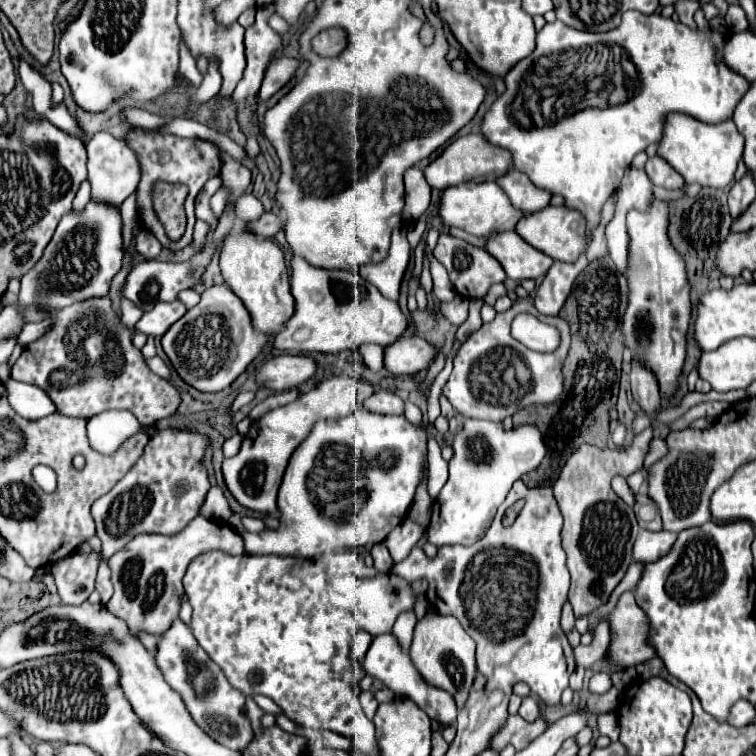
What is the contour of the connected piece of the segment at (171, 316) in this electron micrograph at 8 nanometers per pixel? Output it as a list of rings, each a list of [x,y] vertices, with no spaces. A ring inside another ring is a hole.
[[[181,300],[175,302],[157,302],[157,306],[151,312],[145,312],[143,318],[137,322],[137,330],[145,332],[147,336],[163,336],[165,330],[175,324],[179,318],[183,318],[187,312],[185,304]]]

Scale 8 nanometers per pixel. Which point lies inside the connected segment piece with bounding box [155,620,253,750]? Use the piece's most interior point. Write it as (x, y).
(215, 705)

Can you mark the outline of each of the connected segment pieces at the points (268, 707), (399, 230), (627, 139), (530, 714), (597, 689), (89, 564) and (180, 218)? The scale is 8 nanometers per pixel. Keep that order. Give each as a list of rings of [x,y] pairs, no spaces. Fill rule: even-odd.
[[[257,694],[257,696],[253,696],[253,700],[255,700],[255,702],[257,702],[265,712],[269,712],[269,714],[275,714],[275,716],[277,716],[277,714],[281,712],[281,710],[279,710],[279,706],[277,706],[271,698],[265,698],[265,696]]]
[[[399,224],[393,230],[391,236],[391,248],[389,248],[389,256],[383,262],[377,264],[367,264],[359,268],[359,274],[375,284],[383,296],[397,300],[399,296],[399,284],[403,278],[403,272],[409,264],[409,254],[411,254],[411,246],[407,242],[407,226]]]
[[[635,10],[623,14],[619,28],[603,34],[579,32],[559,20],[545,24],[543,30],[537,32],[537,48],[533,54],[517,62],[511,68],[511,74],[505,76],[507,90],[485,114],[481,132],[491,144],[507,148],[513,154],[513,168],[525,172],[535,186],[561,194],[565,206],[579,210],[587,218],[587,228],[591,232],[599,224],[601,206],[617,190],[633,156],[643,152],[649,144],[659,144],[659,138],[663,138],[667,114],[691,114],[709,124],[733,118],[735,106],[751,88],[751,82],[739,78],[735,70],[727,70],[727,64],[723,62],[727,38],[731,38],[731,30],[693,30],[681,22],[663,18],[661,14],[643,16]]]
[[[533,696],[523,698],[523,704],[519,708],[519,716],[525,718],[527,722],[533,722],[539,718],[539,706],[537,706],[537,700]]]
[[[605,672],[593,674],[593,678],[591,678],[591,682],[589,682],[589,690],[595,692],[595,694],[603,694],[603,692],[607,692],[611,686],[613,686],[613,684],[611,684],[611,676],[605,674]]]
[[[91,552],[91,554],[71,554],[57,564],[51,564],[49,572],[55,578],[63,604],[77,606],[89,598],[89,594],[95,590],[99,560],[101,558],[95,552]]]
[[[157,182],[153,188],[153,204],[159,220],[163,222],[167,236],[179,240],[185,232],[185,210],[183,202],[187,198],[187,186]]]

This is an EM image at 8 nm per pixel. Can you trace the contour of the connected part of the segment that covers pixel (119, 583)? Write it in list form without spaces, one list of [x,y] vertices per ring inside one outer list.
[[[195,516],[191,524],[175,536],[161,534],[135,536],[119,554],[113,554],[109,558],[115,594],[105,604],[107,610],[113,616],[127,622],[127,628],[131,630],[131,634],[135,634],[135,638],[139,638],[139,632],[155,636],[163,634],[163,630],[167,630],[167,626],[171,626],[171,622],[179,618],[181,598],[185,594],[181,580],[187,570],[187,564],[207,550],[225,550],[231,554],[243,554],[245,542],[237,530],[225,524],[211,522],[203,516]]]

